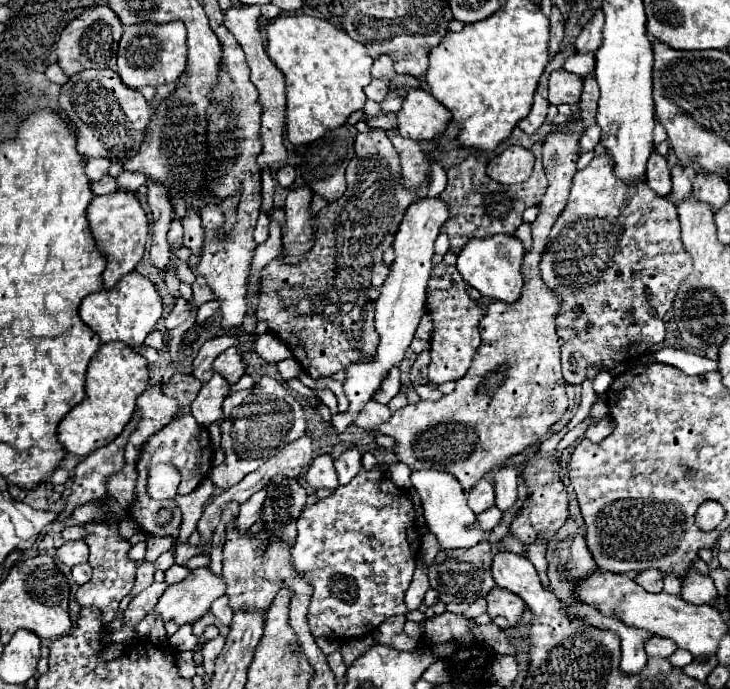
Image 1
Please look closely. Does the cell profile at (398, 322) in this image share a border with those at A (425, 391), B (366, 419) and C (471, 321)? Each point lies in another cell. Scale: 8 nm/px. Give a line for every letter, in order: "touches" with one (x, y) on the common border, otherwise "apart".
A: apart
B: touches (361, 409)
C: touches (426, 289)

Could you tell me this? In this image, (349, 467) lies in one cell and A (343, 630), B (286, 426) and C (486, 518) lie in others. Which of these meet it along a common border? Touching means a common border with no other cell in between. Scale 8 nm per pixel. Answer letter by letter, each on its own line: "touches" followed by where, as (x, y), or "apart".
A: touches (352, 478)
B: apart
C: apart

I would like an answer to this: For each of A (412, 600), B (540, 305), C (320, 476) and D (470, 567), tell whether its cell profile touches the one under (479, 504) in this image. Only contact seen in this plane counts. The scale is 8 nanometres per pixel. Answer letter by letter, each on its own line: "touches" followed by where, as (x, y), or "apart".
A: apart
B: touches (474, 484)
C: apart
D: apart

